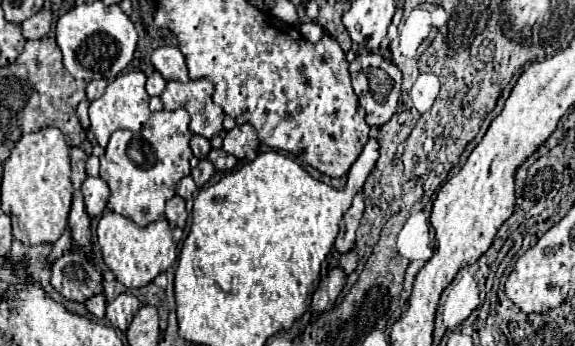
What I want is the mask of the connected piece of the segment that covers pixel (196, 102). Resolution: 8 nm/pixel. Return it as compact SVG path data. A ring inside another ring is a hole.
M196 79L188 83L168 81L164 93L160 95L166 111L184 107L190 113L190 131L212 139L222 131L224 111L212 101L212 83L208 79Z

